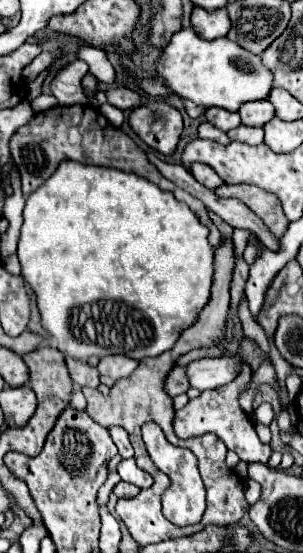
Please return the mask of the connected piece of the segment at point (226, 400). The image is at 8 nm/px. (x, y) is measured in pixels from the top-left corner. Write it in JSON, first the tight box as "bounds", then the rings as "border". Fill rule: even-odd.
{"bounds":[174,364,270,464],"border":[[[244,364],[240,376],[228,384],[228,386],[222,386],[218,390],[206,390],[202,392],[198,398],[190,400],[182,410],[176,412],[174,416],[174,434],[178,438],[192,438],[192,436],[202,436],[206,432],[214,432],[218,434],[218,438],[226,444],[228,450],[234,450],[240,460],[252,464],[252,462],[262,462],[262,464],[268,464],[270,460],[270,446],[268,444],[262,444],[258,440],[258,434],[254,430],[254,424],[250,420],[250,416],[240,408],[240,394],[246,390],[246,386],[250,384],[250,378],[252,378],[252,372],[250,372],[250,366]]]}

